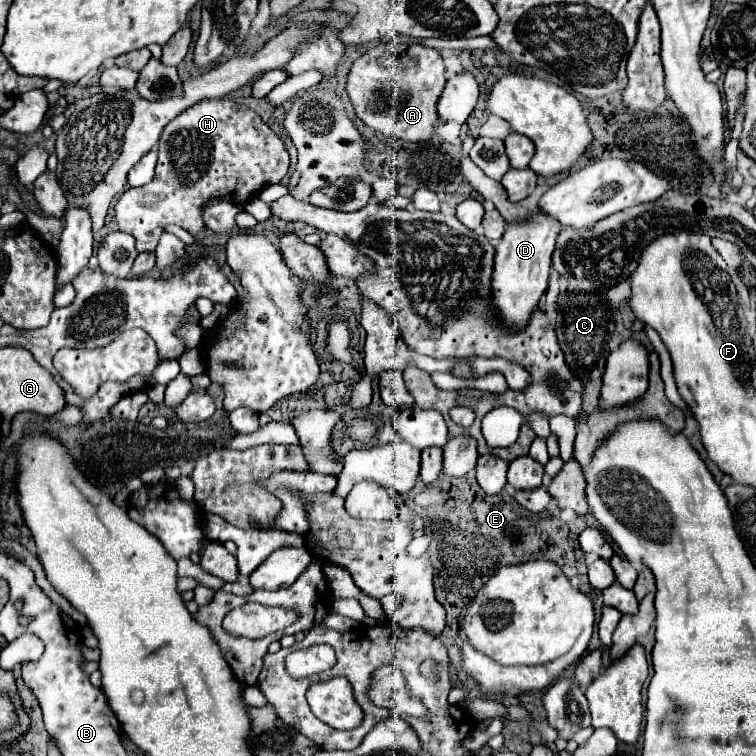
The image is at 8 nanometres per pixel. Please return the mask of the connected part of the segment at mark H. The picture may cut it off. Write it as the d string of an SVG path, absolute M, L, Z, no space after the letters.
M203 100L165 126L155 178L147 186L125 190L117 200L119 230L135 236L139 252L155 252L165 226L177 224L197 236L207 230L201 210L209 204L215 200L249 202L263 188L279 184L287 170L285 144L257 112L231 100Z

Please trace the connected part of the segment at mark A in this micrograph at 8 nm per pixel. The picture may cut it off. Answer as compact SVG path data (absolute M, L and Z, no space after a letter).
M377 44L373 48L367 48L363 56L359 56L347 76L347 92L351 98L351 104L355 106L357 116L371 126L377 132L383 132L389 138L399 138L405 142L423 142L431 140L435 134L435 128L439 124L437 116L437 100L445 88L445 66L443 58L435 48L425 48L419 44Z

